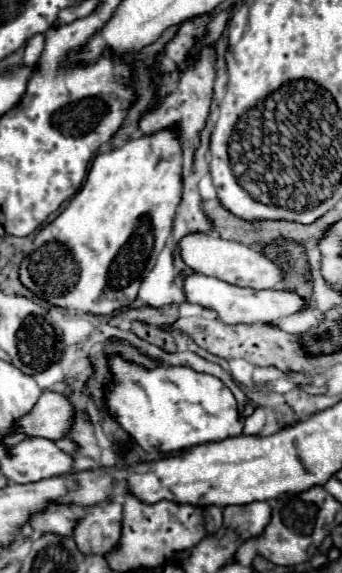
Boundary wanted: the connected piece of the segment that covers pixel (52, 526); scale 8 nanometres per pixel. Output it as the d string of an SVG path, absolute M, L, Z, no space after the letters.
M50 505L44 513L34 515L30 525L40 535L44 533L60 533L60 537L74 537L76 521L84 517L80 513L80 507L72 505Z

